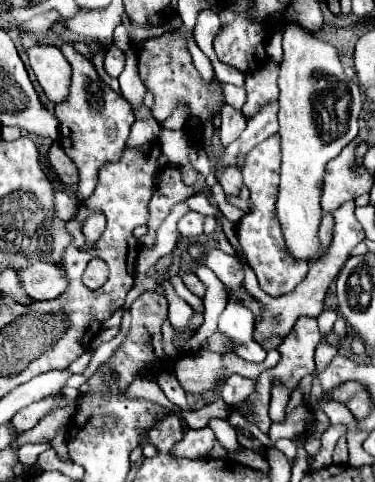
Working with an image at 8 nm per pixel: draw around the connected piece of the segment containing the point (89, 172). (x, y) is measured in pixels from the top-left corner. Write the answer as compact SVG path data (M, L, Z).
M23 35L23 47L29 49L31 45L37 43L53 43L57 45L65 59L71 63L73 77L71 77L71 87L69 87L69 97L67 101L59 103L55 107L55 115L59 117L59 143L67 157L75 163L79 171L79 183L77 183L77 199L85 201L97 185L97 169L107 163L107 161L117 161L125 149L125 143L129 139L129 131L133 125L133 109L131 105L117 95L109 85L101 81L97 75L93 63L77 53L71 43L59 41L59 39L43 39L43 41L33 41L27 35Z

